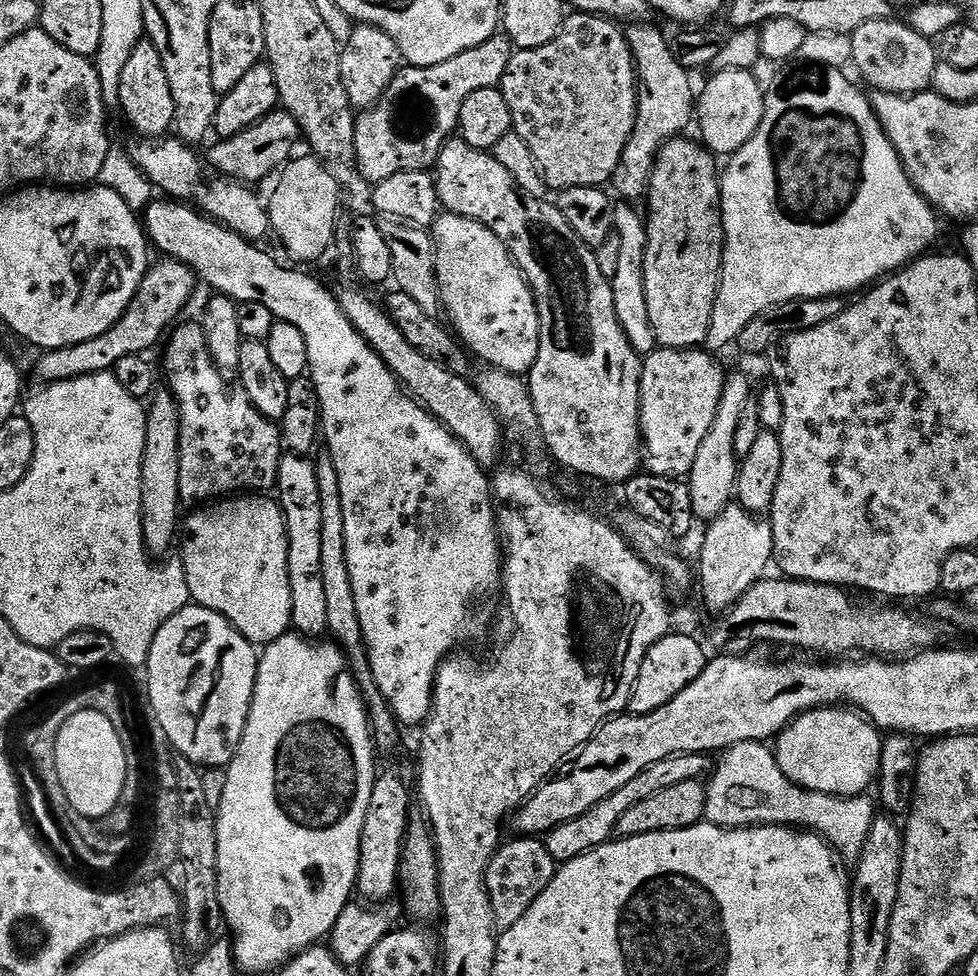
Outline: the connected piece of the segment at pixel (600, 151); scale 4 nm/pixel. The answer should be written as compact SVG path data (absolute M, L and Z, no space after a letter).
M573 11L565 15L560 33L546 46L513 51L498 87L506 98L506 106L510 106L512 131L530 146L530 154L534 154L534 162L538 162L538 170L549 189L598 188L611 181L634 130L638 110L636 63L625 29L619 23L590 12Z

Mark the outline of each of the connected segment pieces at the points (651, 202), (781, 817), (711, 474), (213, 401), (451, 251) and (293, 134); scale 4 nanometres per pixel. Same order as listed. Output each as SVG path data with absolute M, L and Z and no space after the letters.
M675 136L662 146L650 178L646 197L645 296L656 343L662 348L699 349L712 335L714 302L720 293L720 268L724 264L724 215L720 209L717 157L699 139Z
M758 740L738 742L724 749L719 760L706 784L705 821L720 828L778 824L815 832L817 836L823 836L841 857L855 858L860 855L862 846L866 846L870 822L874 822L878 815L877 801L873 797L871 800L871 795L842 797L806 790L782 774L775 751Z
M736 372L727 377L722 390L722 402L718 402L718 418L714 418L714 426L710 426L710 434L706 434L698 455L694 458L694 466L688 471L686 483L690 490L690 502L694 502L694 514L697 521L710 522L722 514L728 505L733 503L736 494L736 473L738 457L734 433L738 431L738 418L742 418L742 410L746 402L753 399L754 388L743 376Z
M199 323L171 329L167 337L168 372L172 375L171 391L180 407L180 499L188 506L204 506L237 494L264 494L275 489L280 459L286 455L277 421L267 418L250 402L244 389L228 388L225 373L214 362L206 344L206 334Z
M444 212L436 217L431 229L432 241L436 247L436 281L440 287L440 303L443 315L448 315L450 328L461 344L473 357L485 365L500 368L503 372L527 374L531 372L538 358L540 345L540 319L532 287L520 273L508 248L500 241L498 234L474 218L462 218L453 212Z
M277 110L272 112L266 118L262 118L254 126L250 126L246 130L242 130L242 134L236 134L227 138L217 139L216 145L209 150L208 156L206 155L206 164L209 169L217 168L221 177L229 180L239 180L241 184L249 186L256 186L259 180L264 180L268 175L279 173L284 165L289 160L293 159L296 148L296 143L301 143L302 137L300 135L300 127L298 122L289 112Z

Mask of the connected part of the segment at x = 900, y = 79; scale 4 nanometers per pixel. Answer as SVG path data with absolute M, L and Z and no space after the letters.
M903 19L871 20L862 22L852 37L852 64L864 75L868 84L873 84L876 92L889 92L899 96L915 96L918 92L929 91L934 84L934 70L938 63L938 48L933 41L926 39L918 30L914 30Z

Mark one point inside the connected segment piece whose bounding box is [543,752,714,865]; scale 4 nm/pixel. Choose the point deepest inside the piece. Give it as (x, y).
(598, 826)

